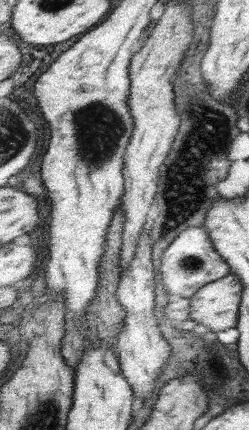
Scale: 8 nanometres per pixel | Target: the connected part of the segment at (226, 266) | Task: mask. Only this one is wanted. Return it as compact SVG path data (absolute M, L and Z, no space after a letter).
M192 227L185 230L165 251L162 258L161 273L167 291L183 298L192 298L198 290L231 273L231 265L215 248L208 230L204 227Z

